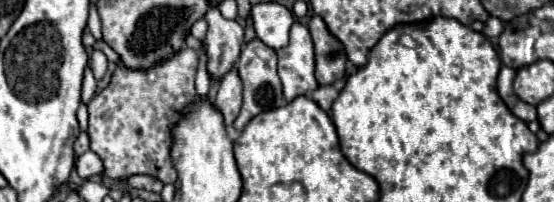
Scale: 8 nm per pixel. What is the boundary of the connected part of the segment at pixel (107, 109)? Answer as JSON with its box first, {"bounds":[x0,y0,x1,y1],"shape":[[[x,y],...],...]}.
{"bounds":[88,48,198,184],"shape":[[[192,48],[178,50],[170,62],[162,62],[162,66],[154,66],[154,70],[126,70],[122,64],[116,66],[110,84],[88,104],[90,148],[102,158],[108,178],[148,174],[164,184],[176,180],[170,158],[170,126],[196,96],[196,66],[198,52]]]}

